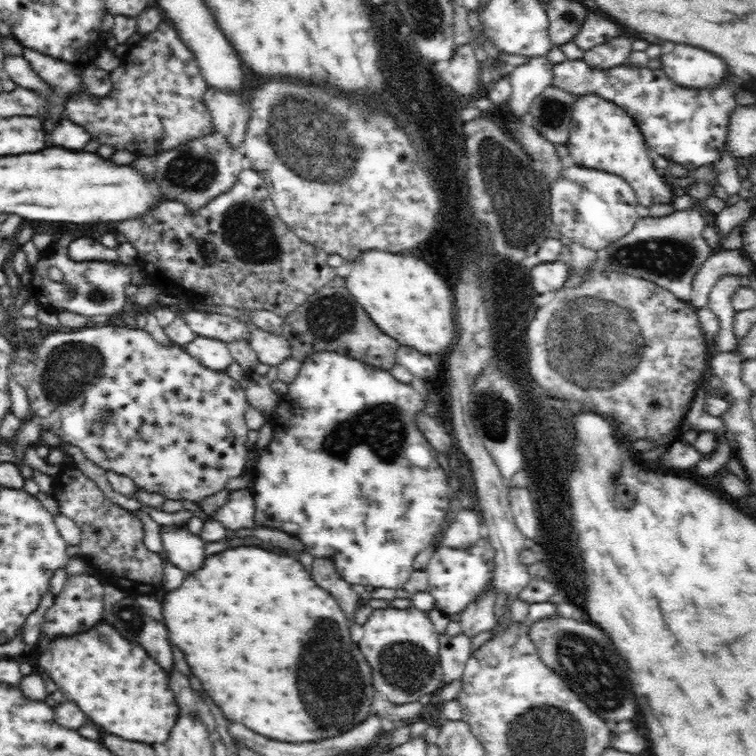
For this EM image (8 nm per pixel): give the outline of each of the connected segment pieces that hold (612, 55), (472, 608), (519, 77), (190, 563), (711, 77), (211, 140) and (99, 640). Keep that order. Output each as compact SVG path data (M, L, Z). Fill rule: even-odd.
M610 38L608 42L599 44L584 51L583 60L592 68L611 68L623 64L632 52L632 42L628 38Z
M493 588L482 590L478 599L467 606L466 610L460 614L460 626L462 633L474 639L481 633L494 629L497 624L494 608L496 603L496 591Z
M532 56L520 66L506 72L512 85L509 112L512 119L521 119L530 112L531 101L549 86L553 79L553 66L545 56Z
M162 526L161 541L164 557L175 564L179 570L194 572L206 560L204 550L206 542L198 535L188 531L186 527Z
M674 46L670 54L662 58L662 70L670 80L689 88L715 85L724 77L728 68L718 56L694 46ZM702 84L702 86L700 86Z
M214 130L209 136L199 137L186 144L181 144L178 149L164 151L154 159L156 171L154 177L156 185L160 187L164 199L168 202L180 202L190 209L207 204L211 198L228 192L238 180L245 158L241 150L236 151L230 147L226 137Z
M104 618L98 625L92 626L86 634L56 636L47 644L47 648L38 658L38 668L46 672L58 687L80 710L106 732L120 736L124 740L154 745L166 743L171 726L180 710L174 700L174 692L168 686L168 674L146 654L140 644L124 640L113 625Z

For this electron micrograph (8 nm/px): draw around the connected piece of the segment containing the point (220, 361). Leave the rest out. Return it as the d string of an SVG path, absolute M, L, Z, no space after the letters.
M196 336L184 347L190 356L195 357L206 368L226 370L233 361L227 343L220 340Z

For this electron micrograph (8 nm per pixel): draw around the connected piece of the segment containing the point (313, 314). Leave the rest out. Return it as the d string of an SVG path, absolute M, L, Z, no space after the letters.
M334 277L326 286L318 289L306 297L306 300L292 310L285 318L284 323L279 329L280 334L287 338L291 346L291 358L294 358L304 364L304 360L315 352L328 351L338 353L363 363L376 366L376 368L384 368L390 370L396 364L396 352L399 342L392 340L390 336L386 336L384 332L380 332L368 313L362 308L361 304L349 293L345 285L344 277Z

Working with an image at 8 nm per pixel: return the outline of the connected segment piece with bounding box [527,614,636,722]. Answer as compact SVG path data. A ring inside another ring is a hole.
M559 614L527 623L530 639L546 667L554 670L568 688L580 696L580 700L586 700L586 704L594 708L594 712L602 712L606 722L624 722L636 716L636 700L626 666L606 632Z

